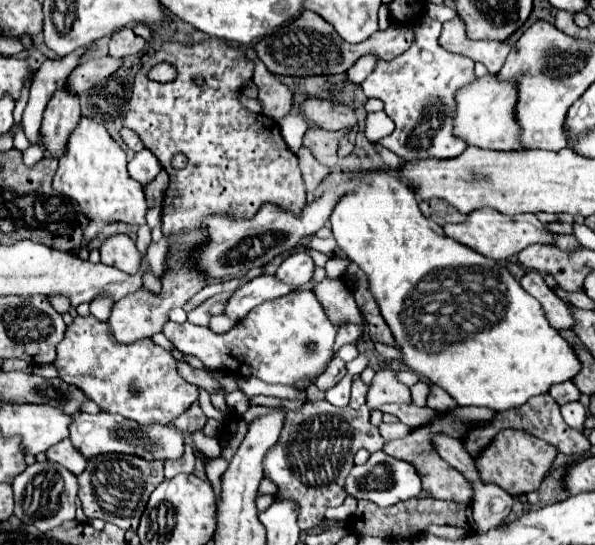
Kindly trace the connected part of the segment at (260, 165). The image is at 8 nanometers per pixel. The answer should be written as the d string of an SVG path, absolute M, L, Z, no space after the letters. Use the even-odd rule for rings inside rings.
M210 39L196 45L164 43L136 73L124 127L130 127L140 135L144 147L158 157L170 175L170 185L162 201L162 231L164 235L174 233L174 237L168 273L162 277L162 293L152 295L150 291L140 289L114 303L108 325L110 335L118 343L126 345L160 333L168 321L168 311L182 307L204 287L206 277L192 271L186 259L190 247L206 239L198 217L224 211L252 217L258 203L262 205L266 201L298 213L306 203L306 187L300 177L298 157L282 139L278 123L266 115L246 111L236 97L240 87L252 79L252 71L254 65L244 57L242 49L232 49L222 39ZM158 63L176 67L176 79L170 83L148 79L148 71ZM196 77L204 77L204 85L196 85ZM178 151L188 157L188 165L180 171L170 165L172 155Z

